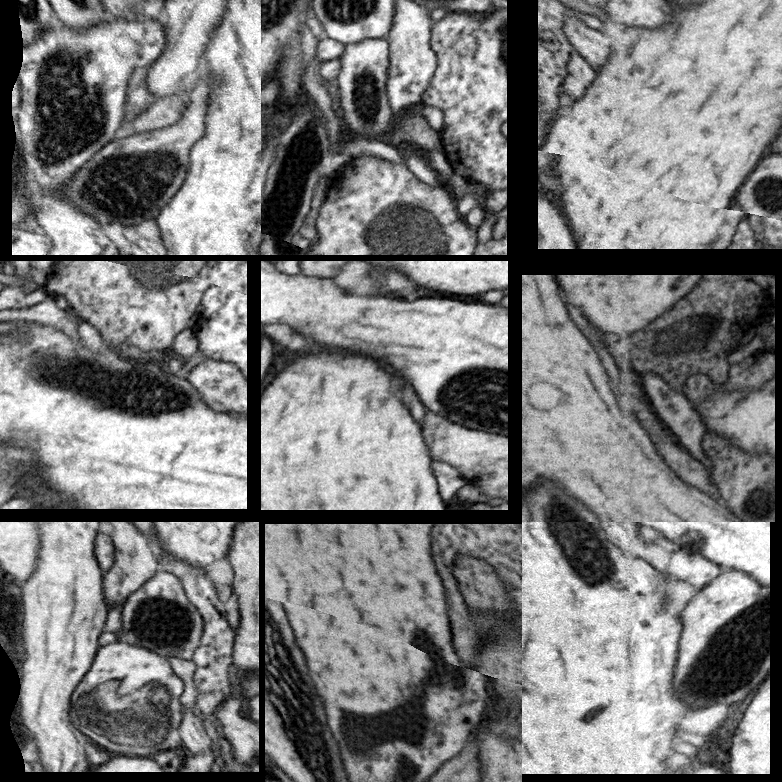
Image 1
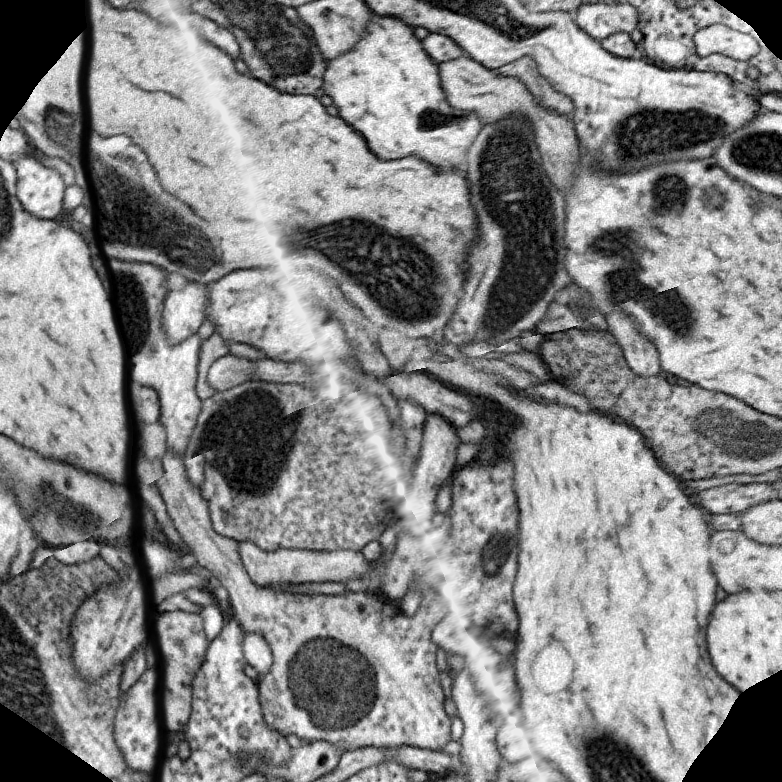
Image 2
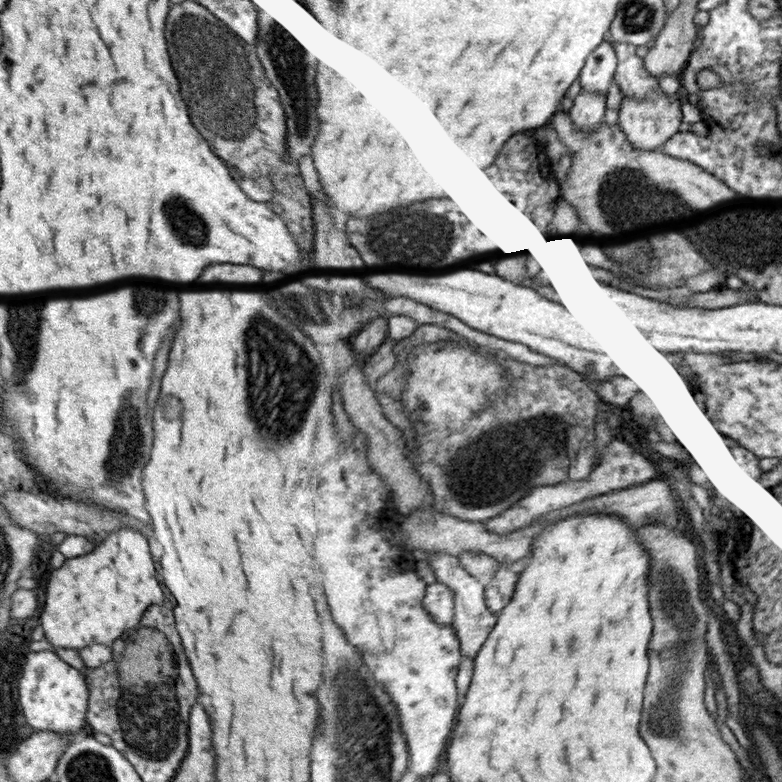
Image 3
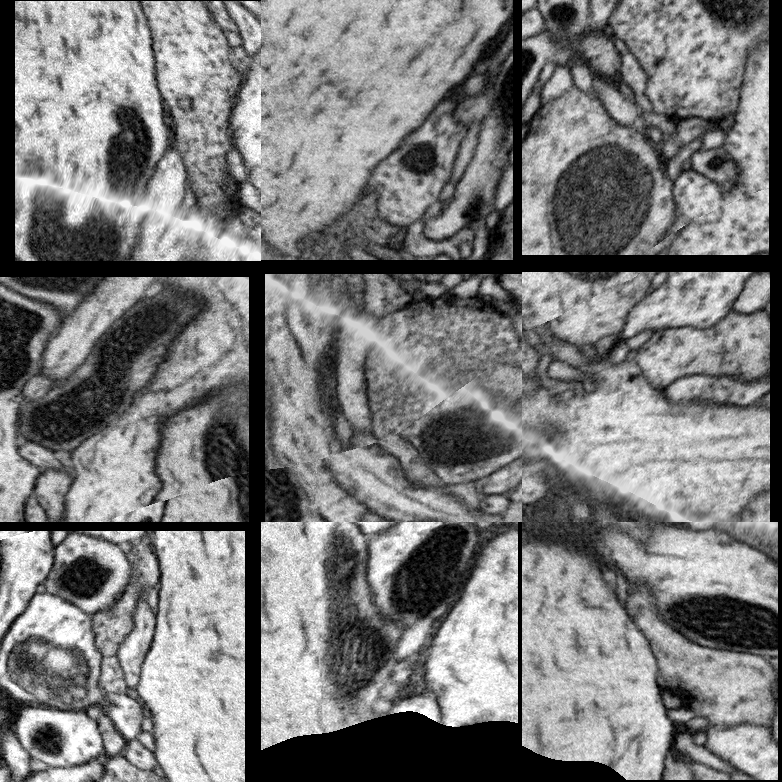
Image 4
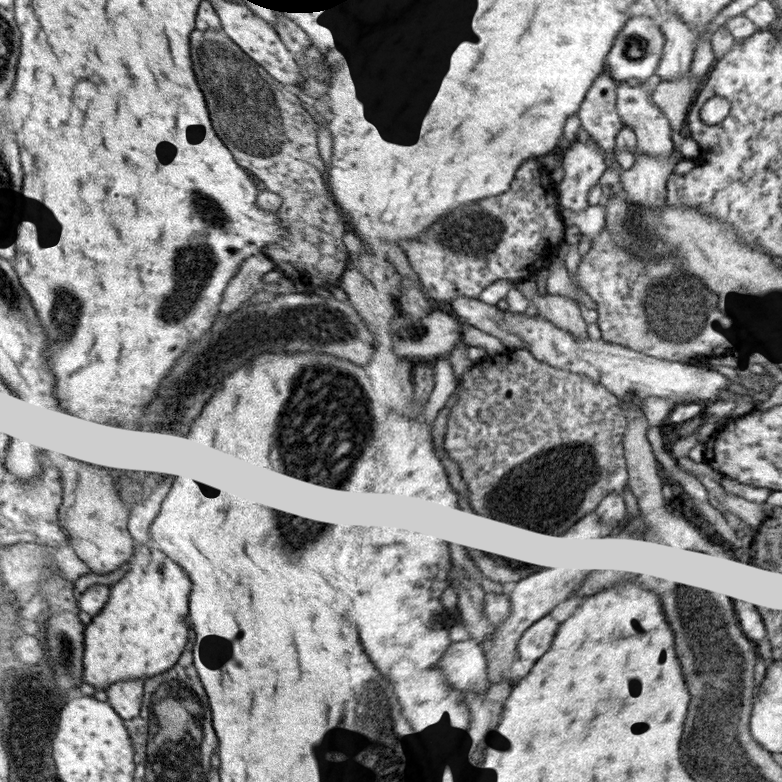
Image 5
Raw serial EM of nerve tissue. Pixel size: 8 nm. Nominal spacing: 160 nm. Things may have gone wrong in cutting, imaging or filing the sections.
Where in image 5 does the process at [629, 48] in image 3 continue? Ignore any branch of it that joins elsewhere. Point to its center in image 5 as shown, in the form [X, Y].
[656, 137]

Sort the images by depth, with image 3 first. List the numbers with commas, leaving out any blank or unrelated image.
3, 5, 2, 4, 1

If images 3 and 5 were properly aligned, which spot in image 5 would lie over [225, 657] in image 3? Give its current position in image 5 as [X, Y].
[250, 714]

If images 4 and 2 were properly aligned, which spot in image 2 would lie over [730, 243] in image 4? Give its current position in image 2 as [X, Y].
[225, 734]

